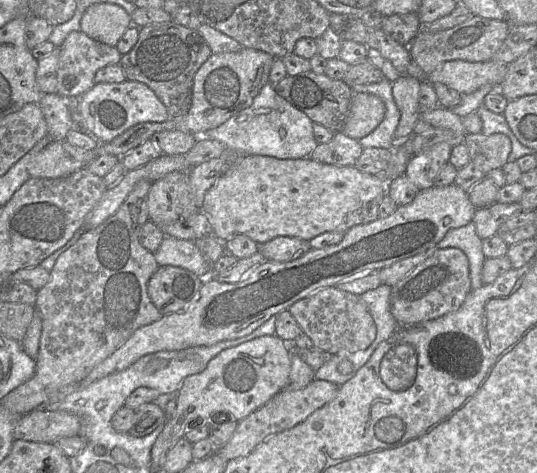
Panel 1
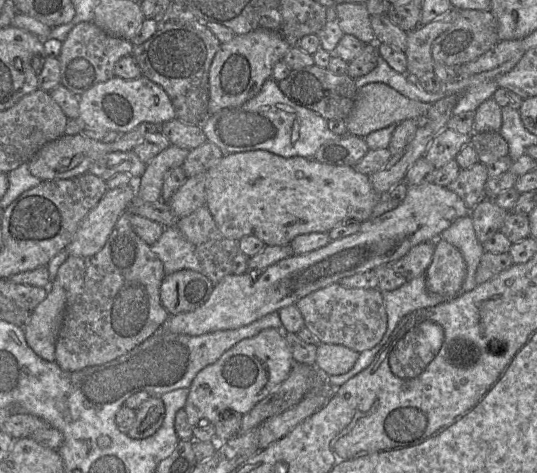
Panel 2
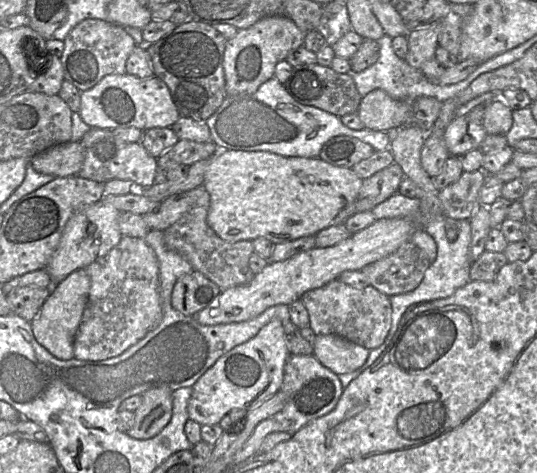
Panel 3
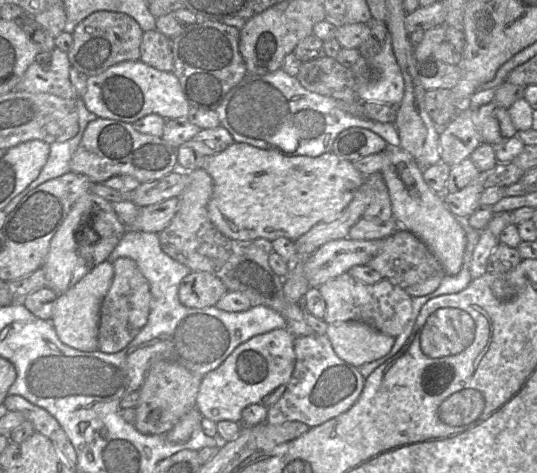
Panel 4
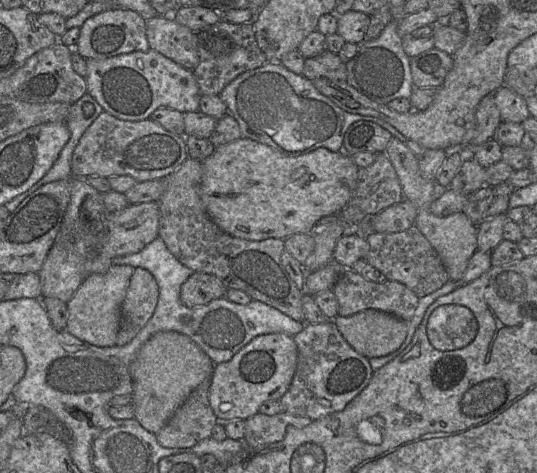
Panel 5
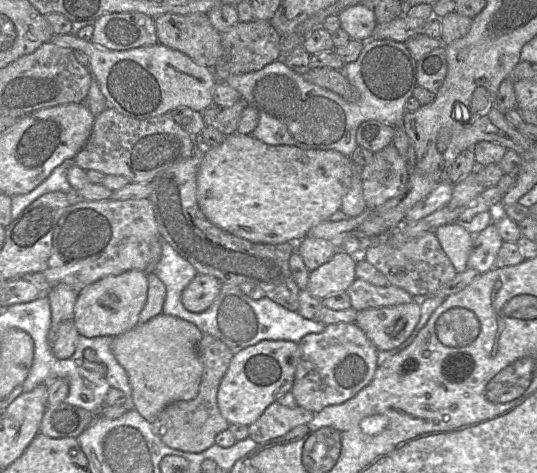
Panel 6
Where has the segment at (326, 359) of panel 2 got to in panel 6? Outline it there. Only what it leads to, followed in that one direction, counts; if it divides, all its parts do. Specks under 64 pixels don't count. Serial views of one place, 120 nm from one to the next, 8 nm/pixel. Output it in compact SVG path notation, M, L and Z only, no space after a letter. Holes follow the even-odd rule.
M420 300L357 311L354 323L378 351L394 349L410 336L417 325Z

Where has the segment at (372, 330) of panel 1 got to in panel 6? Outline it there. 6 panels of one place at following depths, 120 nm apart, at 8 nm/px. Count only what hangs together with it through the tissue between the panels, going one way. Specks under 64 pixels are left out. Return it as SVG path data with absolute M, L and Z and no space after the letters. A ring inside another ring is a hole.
M356 278L347 288L351 307L356 311L409 303L415 298L407 291L393 285L376 286Z

